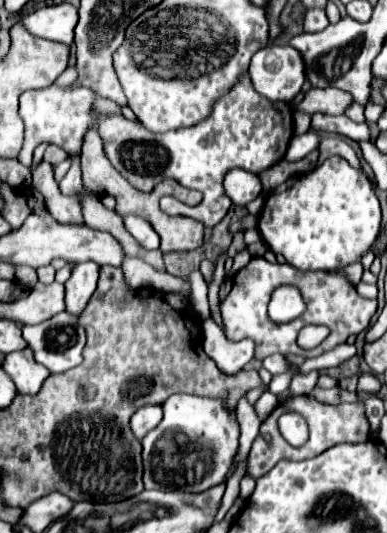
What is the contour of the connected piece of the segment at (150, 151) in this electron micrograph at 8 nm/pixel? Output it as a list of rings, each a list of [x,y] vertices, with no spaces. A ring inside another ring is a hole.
[[[248,72],[240,74],[238,82],[212,104],[208,118],[190,128],[154,134],[136,120],[130,120],[122,114],[110,114],[100,120],[98,130],[104,140],[108,160],[126,180],[130,180],[130,184],[134,184],[134,188],[142,192],[152,192],[154,186],[164,178],[174,178],[186,188],[200,190],[204,198],[198,206],[186,206],[174,196],[164,196],[160,198],[160,208],[174,216],[180,214],[194,218],[206,228],[214,228],[232,206],[222,188],[224,172],[228,172],[230,168],[244,168],[248,172],[262,172],[270,168],[284,158],[288,140],[294,132],[290,104],[286,104],[284,132],[282,102],[272,102],[258,94],[252,86]]]

